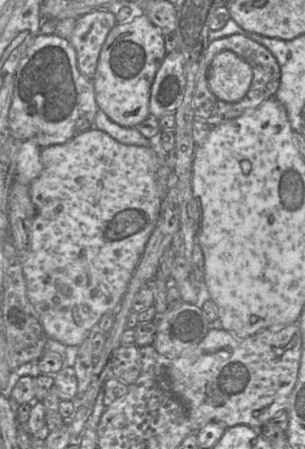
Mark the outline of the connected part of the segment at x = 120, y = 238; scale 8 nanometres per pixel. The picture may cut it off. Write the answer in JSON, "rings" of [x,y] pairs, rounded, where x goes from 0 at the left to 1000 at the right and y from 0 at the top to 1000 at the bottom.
{"rings":[[[311,283],[246,301],[207,321],[134,330],[138,379],[128,392],[95,412],[98,439],[118,463],[118,479],[105,499],[89,557],[69,570],[69,586],[85,624],[92,666],[157,753],[180,755],[220,773],[256,773],[305,742],[331,706],[374,688],[393,673],[518,486],[528,454],[518,376],[538,343],[551,341],[511,327],[511,312],[498,316],[498,325],[410,323]]]}

